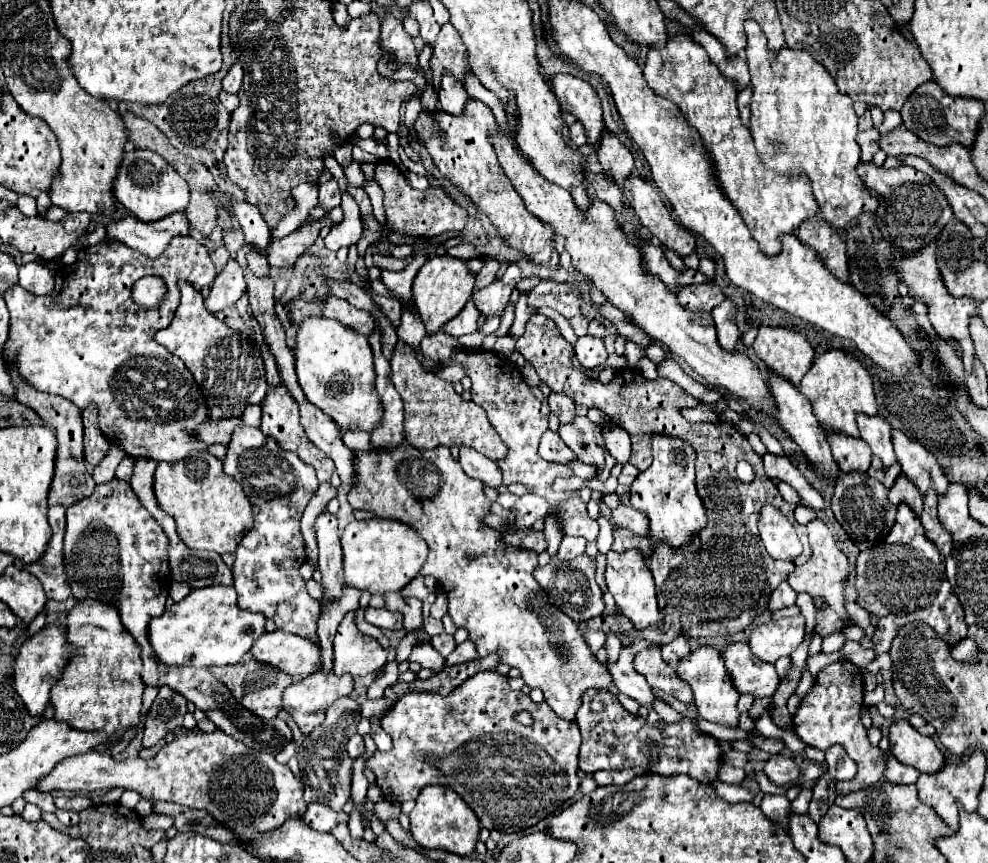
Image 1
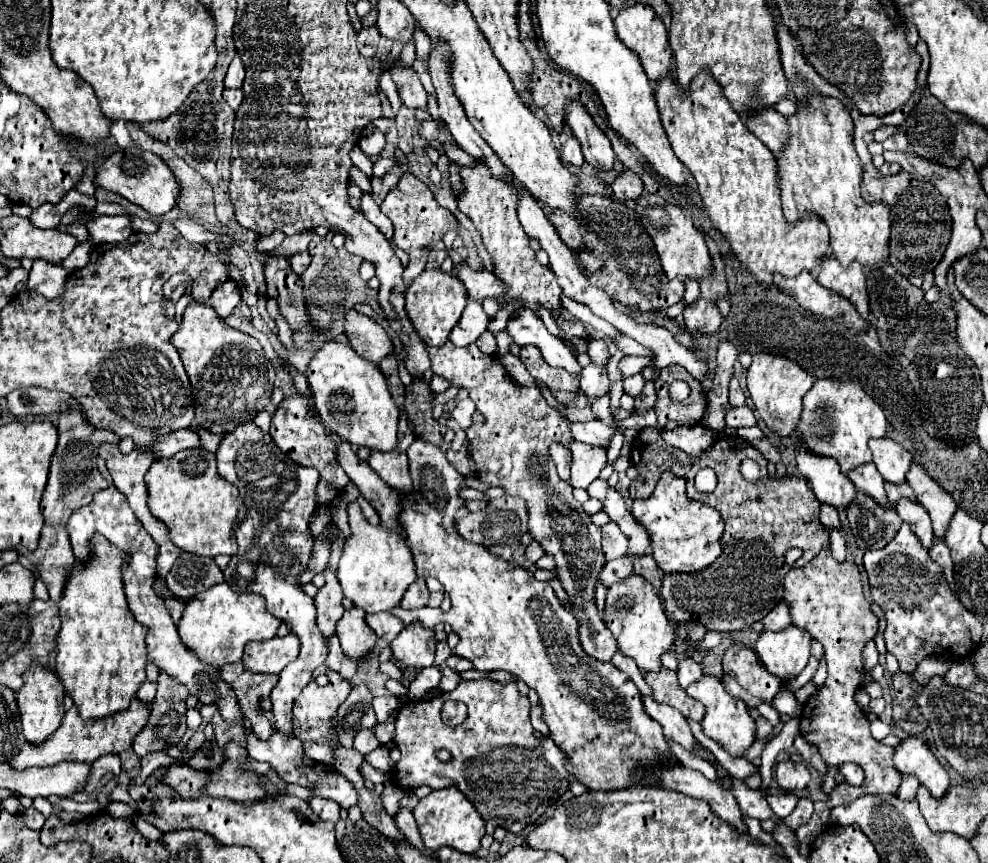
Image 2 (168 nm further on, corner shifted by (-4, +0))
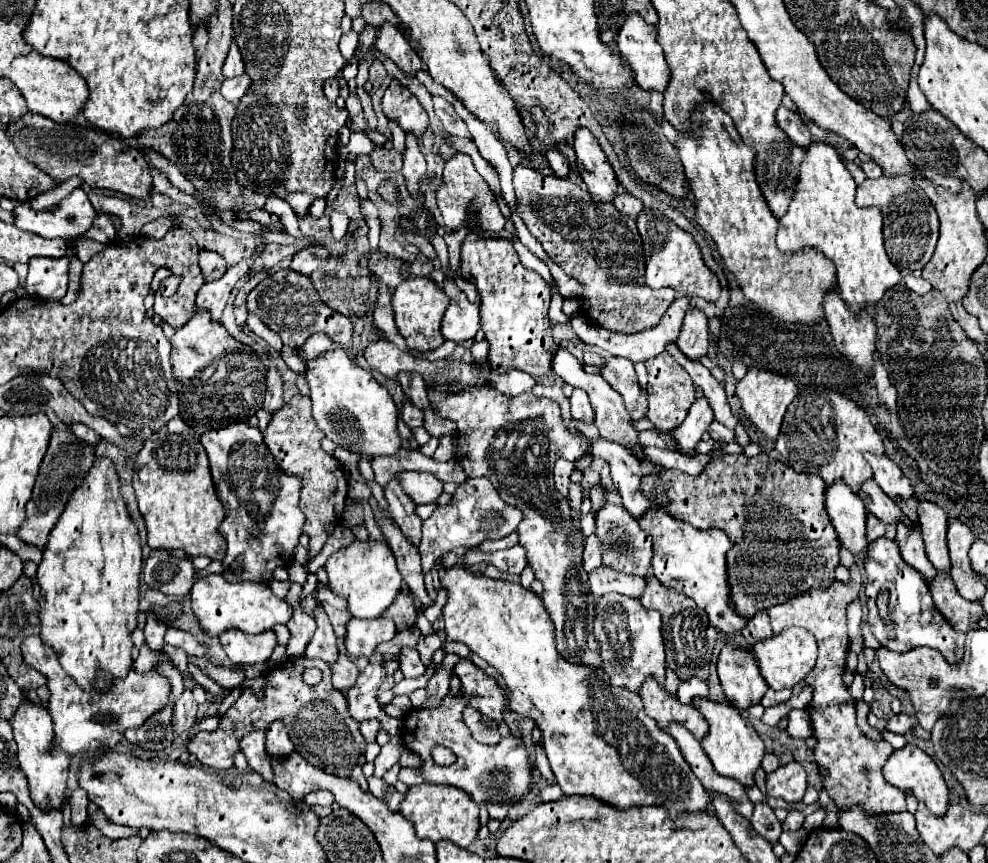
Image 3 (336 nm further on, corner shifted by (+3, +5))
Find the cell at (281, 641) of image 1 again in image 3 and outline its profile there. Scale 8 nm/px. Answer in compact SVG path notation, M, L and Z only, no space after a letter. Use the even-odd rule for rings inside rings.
M229 630L229 634L221 636L221 646L235 666L265 664L277 646L277 634L275 630L269 630L249 636L241 630Z

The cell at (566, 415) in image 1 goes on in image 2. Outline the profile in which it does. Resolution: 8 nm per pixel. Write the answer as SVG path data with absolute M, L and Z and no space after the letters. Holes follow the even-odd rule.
M588 421L588 423L572 423L572 435L576 441L590 443L596 447L608 447L614 437L614 427L608 427L602 421Z

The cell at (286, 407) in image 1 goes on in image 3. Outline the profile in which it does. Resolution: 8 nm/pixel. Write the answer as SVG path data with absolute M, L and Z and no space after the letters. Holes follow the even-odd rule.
M295 394L283 408L279 408L269 426L263 432L265 444L277 458L277 464L281 470L289 474L297 474L299 478L305 478L303 490L301 490L301 510L305 514L305 526L303 532L309 534L309 556L313 558L329 538L329 534L323 530L331 522L339 522L345 512L345 496L347 496L347 480L343 474L343 466L333 460L327 452L321 448L321 440L325 434L317 428L311 416L311 400L309 396Z

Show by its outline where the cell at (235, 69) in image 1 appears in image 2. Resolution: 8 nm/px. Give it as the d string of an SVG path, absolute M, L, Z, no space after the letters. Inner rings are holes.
M236 55L228 67L224 85L226 85L226 89L240 89L242 81L244 81L244 63L242 63L240 55Z

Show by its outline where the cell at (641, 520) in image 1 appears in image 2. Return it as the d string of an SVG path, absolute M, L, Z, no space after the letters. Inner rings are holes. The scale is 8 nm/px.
M612 521L606 523L602 527L602 549L604 549L606 561L626 555L626 547L628 547L628 539L622 535L622 531L616 527L616 523L612 523Z

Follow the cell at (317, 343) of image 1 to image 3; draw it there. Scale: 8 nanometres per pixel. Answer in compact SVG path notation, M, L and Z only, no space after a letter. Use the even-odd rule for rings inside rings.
M331 350L309 360L305 380L311 388L313 418L329 440L369 458L395 454L401 448L401 438L397 434L397 406L393 398L367 370L355 366L343 350Z

